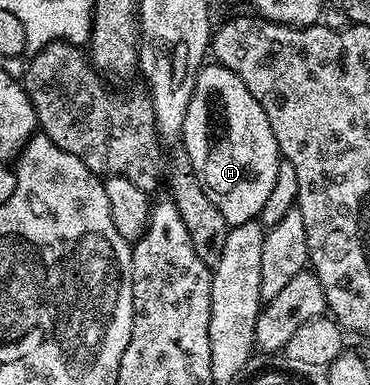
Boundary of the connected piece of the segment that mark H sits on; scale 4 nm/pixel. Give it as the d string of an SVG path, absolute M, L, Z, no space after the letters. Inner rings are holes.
M216 62L206 63L198 71L179 140L185 143L188 167L228 224L260 217L283 157L263 106L251 98L251 90L235 73Z

